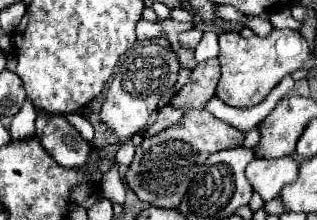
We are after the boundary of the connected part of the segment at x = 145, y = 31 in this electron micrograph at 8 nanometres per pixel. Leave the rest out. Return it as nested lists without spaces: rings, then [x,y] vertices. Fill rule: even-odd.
[[[139,20],[137,24],[137,40],[139,42],[149,42],[155,38],[163,38],[163,28],[159,22],[149,22],[149,20]]]

